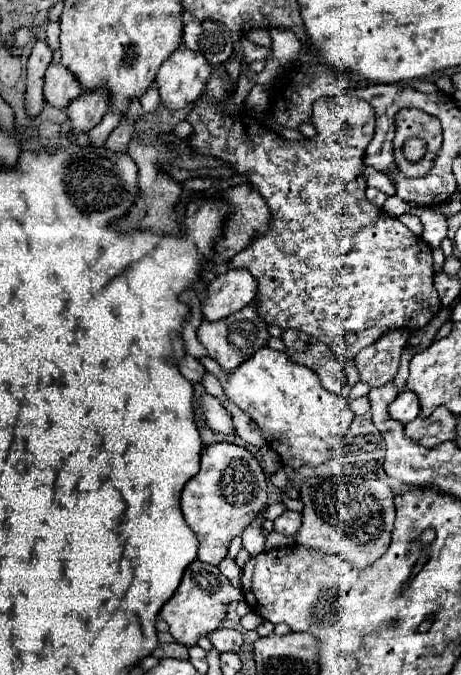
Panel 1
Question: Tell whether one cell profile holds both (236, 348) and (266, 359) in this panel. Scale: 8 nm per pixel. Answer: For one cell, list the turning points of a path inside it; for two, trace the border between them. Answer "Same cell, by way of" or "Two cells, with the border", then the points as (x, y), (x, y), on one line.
Two cells, with the border (208, 355), (219, 362), (220, 369), (230, 373), (230, 371), (238, 369), (258, 349), (262, 349), (263, 346), (267, 345)

